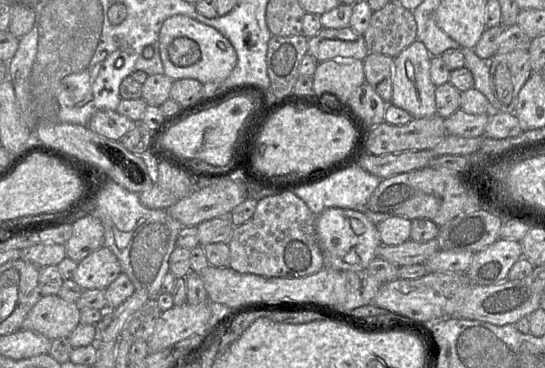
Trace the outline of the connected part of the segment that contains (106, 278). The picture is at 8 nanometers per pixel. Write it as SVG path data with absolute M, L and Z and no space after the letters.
M102 246L78 263L72 279L84 290L105 290L120 273L118 258Z

